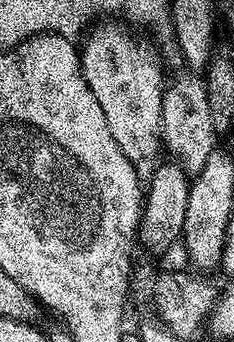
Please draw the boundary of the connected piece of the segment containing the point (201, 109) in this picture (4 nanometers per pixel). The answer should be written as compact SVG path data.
M202 76L179 77L163 90L163 143L168 153L189 175L205 167L209 155L217 147L213 127L213 111L209 109L209 91Z

